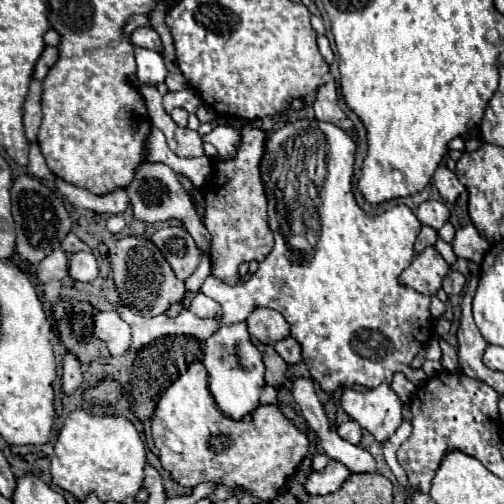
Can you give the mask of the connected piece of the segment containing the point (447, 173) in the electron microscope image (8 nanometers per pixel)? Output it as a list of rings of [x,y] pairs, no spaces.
[[[444,164],[436,170],[436,174],[434,174],[434,184],[436,184],[440,196],[442,196],[444,200],[448,200],[448,202],[456,202],[456,198],[466,190],[466,188],[460,184],[458,176],[456,176],[452,170],[448,170]]]

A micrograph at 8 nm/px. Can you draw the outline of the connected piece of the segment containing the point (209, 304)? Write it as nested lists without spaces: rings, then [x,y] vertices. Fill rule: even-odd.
[[[198,292],[198,294],[192,298],[190,312],[194,312],[194,314],[200,316],[200,318],[212,318],[212,316],[218,316],[218,314],[220,314],[220,304],[214,302],[212,298],[204,296],[202,292]]]

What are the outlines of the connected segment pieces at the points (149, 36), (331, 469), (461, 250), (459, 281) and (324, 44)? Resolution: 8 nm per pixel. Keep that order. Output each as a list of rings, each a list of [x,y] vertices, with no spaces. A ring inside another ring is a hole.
[[[140,26],[140,28],[136,28],[136,30],[132,32],[130,40],[132,40],[132,44],[136,44],[136,46],[162,52],[162,42],[160,42],[160,36],[158,36],[158,32],[156,32],[154,28]]]
[[[330,462],[322,472],[312,472],[310,478],[306,480],[306,490],[310,494],[332,494],[338,492],[342,482],[346,482],[346,478],[352,472],[346,470],[346,466],[342,466],[342,462]]]
[[[468,224],[456,232],[452,248],[458,258],[466,258],[472,260],[474,264],[480,264],[486,250],[490,248],[490,242],[482,238],[482,234],[472,224]]]
[[[450,270],[450,272],[446,274],[446,278],[444,278],[442,288],[446,290],[446,294],[448,294],[448,296],[456,296],[456,294],[460,294],[460,292],[462,292],[464,284],[466,284],[466,278],[464,278],[458,270]]]
[[[317,35],[317,44],[324,61],[331,65],[334,61],[334,53],[331,49],[329,40],[324,35]]]

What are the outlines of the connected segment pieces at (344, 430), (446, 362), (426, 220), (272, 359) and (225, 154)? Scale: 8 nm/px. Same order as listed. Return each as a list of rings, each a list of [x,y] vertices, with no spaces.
[[[346,420],[344,424],[338,426],[338,436],[344,438],[346,442],[350,442],[350,444],[360,444],[362,428],[360,428],[360,424],[356,420]]]
[[[438,338],[440,340],[440,346],[442,346],[442,366],[448,370],[448,372],[454,372],[454,370],[458,370],[458,352],[456,352],[456,348],[452,348],[446,340],[442,340],[442,338]]]
[[[426,200],[426,202],[422,202],[418,206],[416,216],[418,216],[418,220],[422,224],[440,230],[450,218],[450,208],[444,202],[440,202],[440,200]]]
[[[254,342],[254,346],[260,350],[264,366],[266,366],[266,382],[272,386],[282,386],[284,382],[284,374],[288,370],[288,364],[276,354],[276,350],[270,344],[260,344]]]
[[[216,126],[210,134],[202,136],[202,140],[214,144],[216,150],[218,150],[218,158],[220,160],[226,160],[226,158],[232,158],[234,156],[234,150],[236,150],[236,144],[240,140],[240,134],[238,134],[236,128]]]

